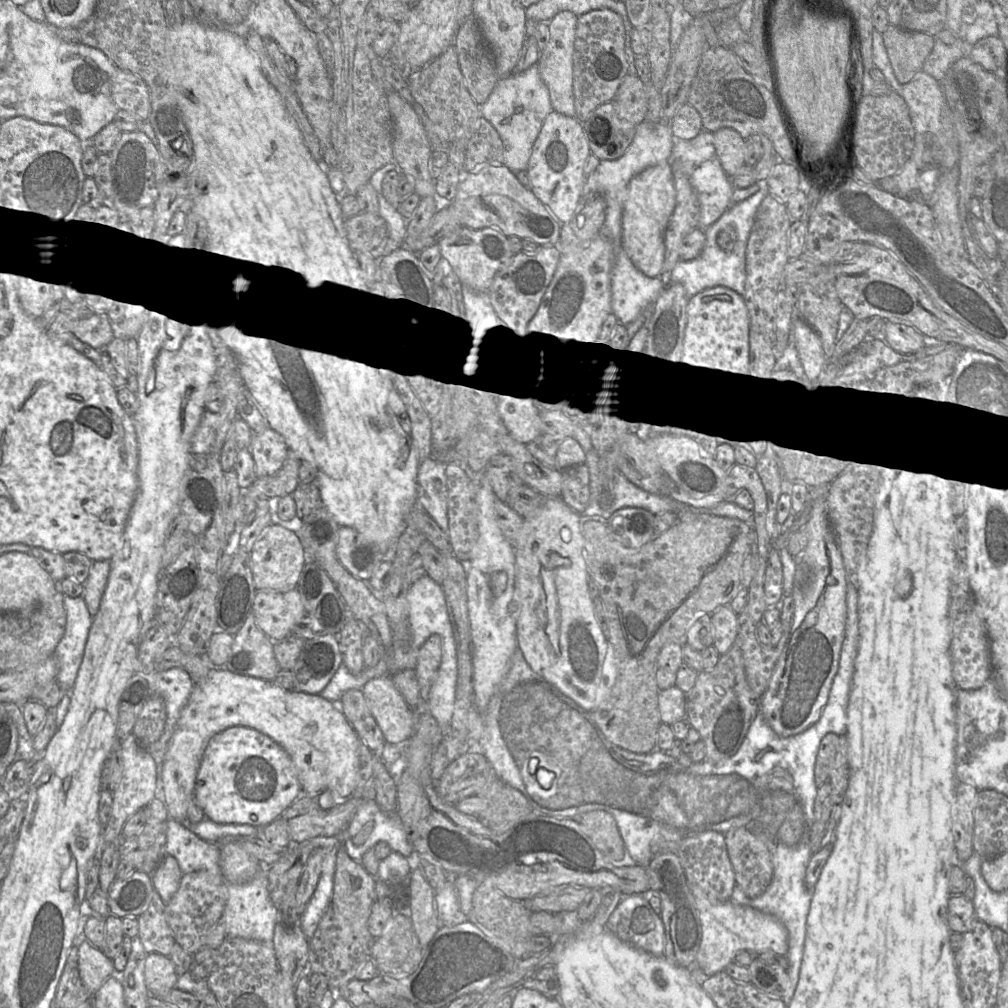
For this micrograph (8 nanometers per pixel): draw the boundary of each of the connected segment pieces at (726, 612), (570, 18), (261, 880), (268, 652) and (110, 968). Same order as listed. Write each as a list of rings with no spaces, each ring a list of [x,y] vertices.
[[[723,605],[712,615],[714,630],[713,646],[720,655],[727,653],[734,645],[738,634],[738,615],[729,605]]]
[[[561,11],[548,22],[549,39],[536,64],[549,90],[553,110],[570,117],[576,116],[573,93],[573,57],[577,19],[578,16],[574,13]]]
[[[267,869],[260,872],[248,882],[242,884],[227,883],[228,898],[218,920],[226,931],[227,937],[271,942],[274,938],[276,924],[280,921],[280,913],[273,904],[268,891]]]
[[[251,610],[234,635],[225,667],[236,674],[273,681],[280,670],[273,645],[274,642],[257,626]]]
[[[83,940],[77,947],[80,978],[94,995],[107,978],[115,975],[113,961],[88,940]]]

